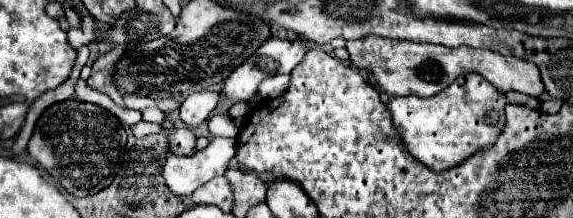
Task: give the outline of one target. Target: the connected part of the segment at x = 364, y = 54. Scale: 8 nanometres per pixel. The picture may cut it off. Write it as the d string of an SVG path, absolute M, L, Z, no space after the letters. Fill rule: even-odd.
M367 36L361 40L347 42L347 50L351 56L351 64L357 66L359 70L367 70L373 80L377 82L377 88L391 94L391 96L407 96L407 94L417 94L417 96L435 96L441 90L445 90L457 76L465 72L477 72L481 74L487 82L491 82L499 92L507 90L517 90L521 94L529 96L539 96L543 92L543 82L539 76L539 70L535 64L519 60L515 56L501 56L499 52L493 50L477 50L471 46L459 46L459 48L447 48L441 44L417 44L417 42L407 42L407 40L389 40L389 38L379 38L379 36Z

